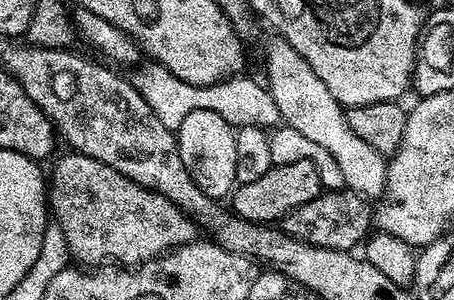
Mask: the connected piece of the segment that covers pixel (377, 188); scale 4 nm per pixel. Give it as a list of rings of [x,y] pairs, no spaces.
[[[271,36],[271,41],[266,45],[266,79],[265,84],[272,99],[279,107],[280,115],[285,128],[300,131],[312,143],[320,143],[332,159],[336,159],[340,167],[340,175],[344,175],[344,186],[359,196],[373,199],[381,198],[386,191],[386,166],[387,158],[377,153],[352,127],[348,127],[343,105],[324,87],[324,79],[316,75],[308,67],[308,63],[283,37]]]

